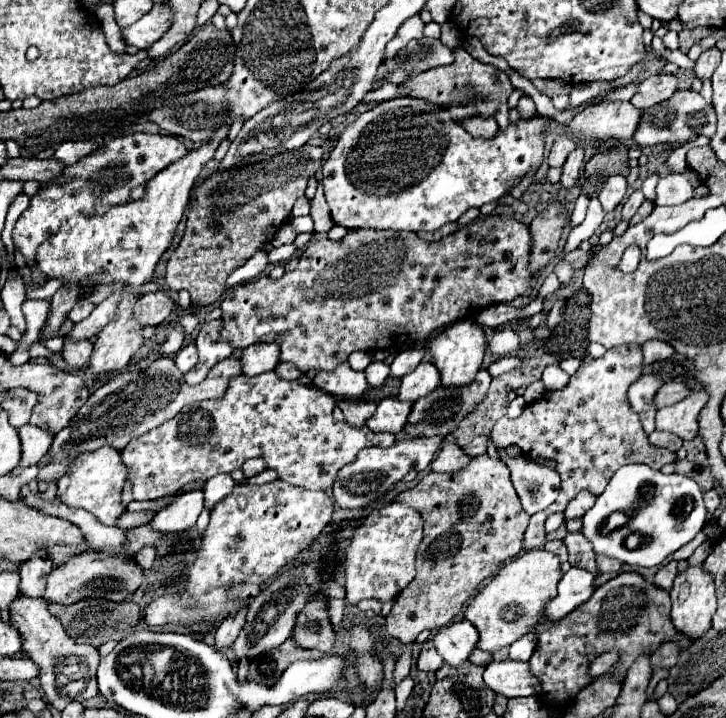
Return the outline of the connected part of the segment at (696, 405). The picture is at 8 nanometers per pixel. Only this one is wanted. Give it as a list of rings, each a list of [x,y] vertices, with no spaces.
[[[704,390],[692,392],[678,404],[660,408],[656,412],[656,430],[672,432],[682,440],[692,440],[698,434],[698,412],[704,408],[708,394]]]

